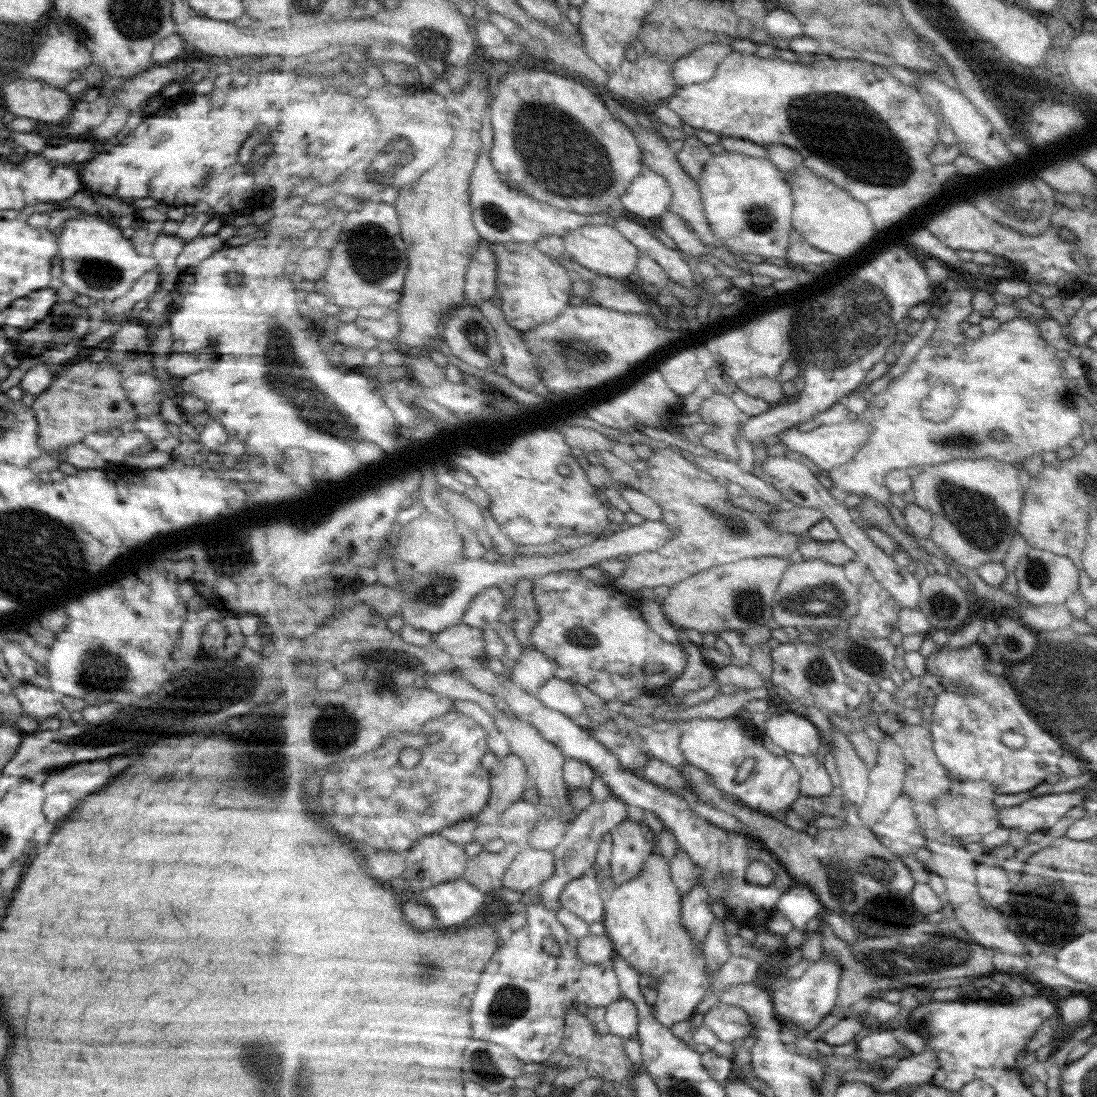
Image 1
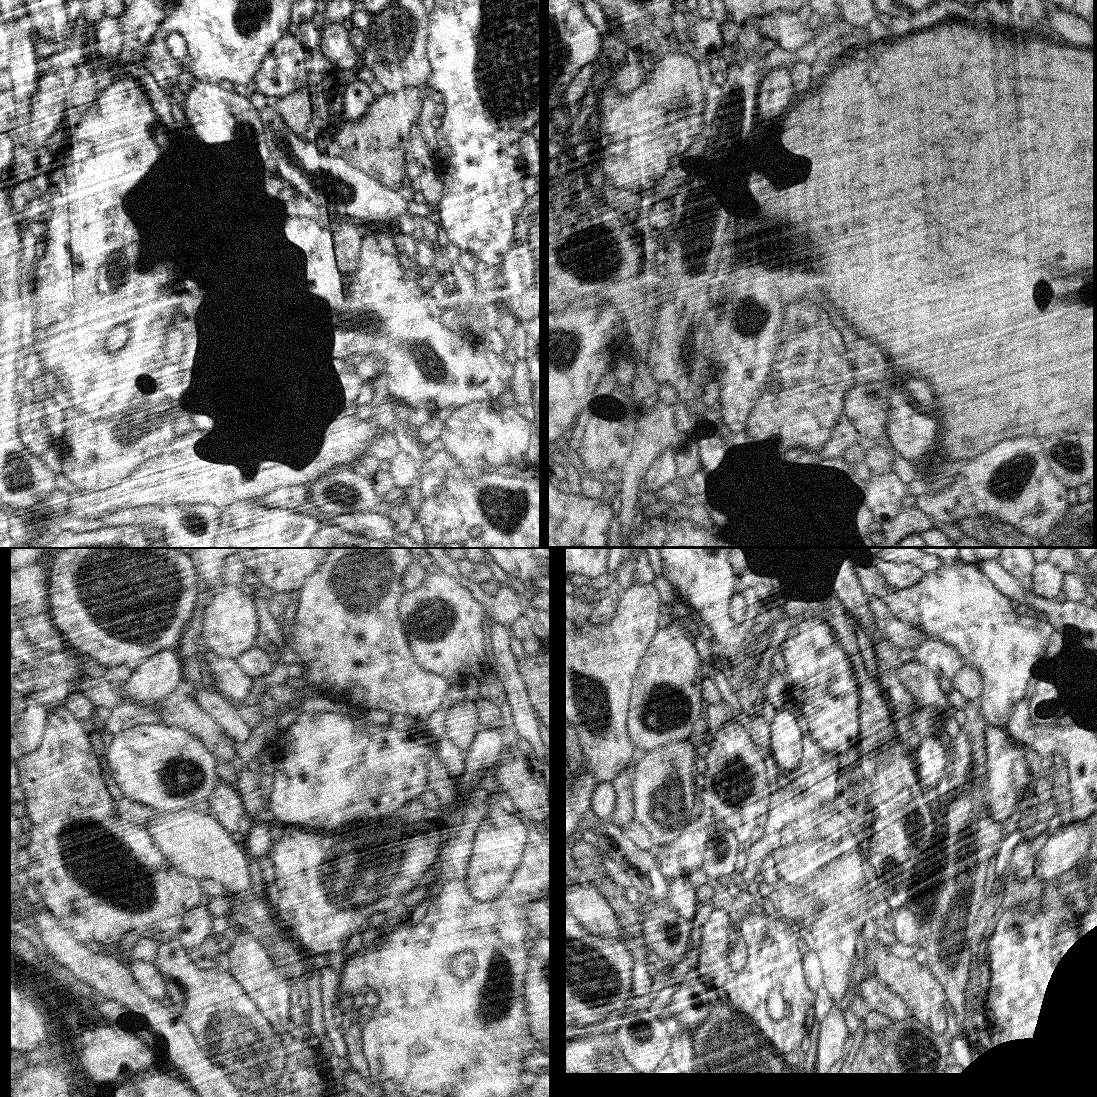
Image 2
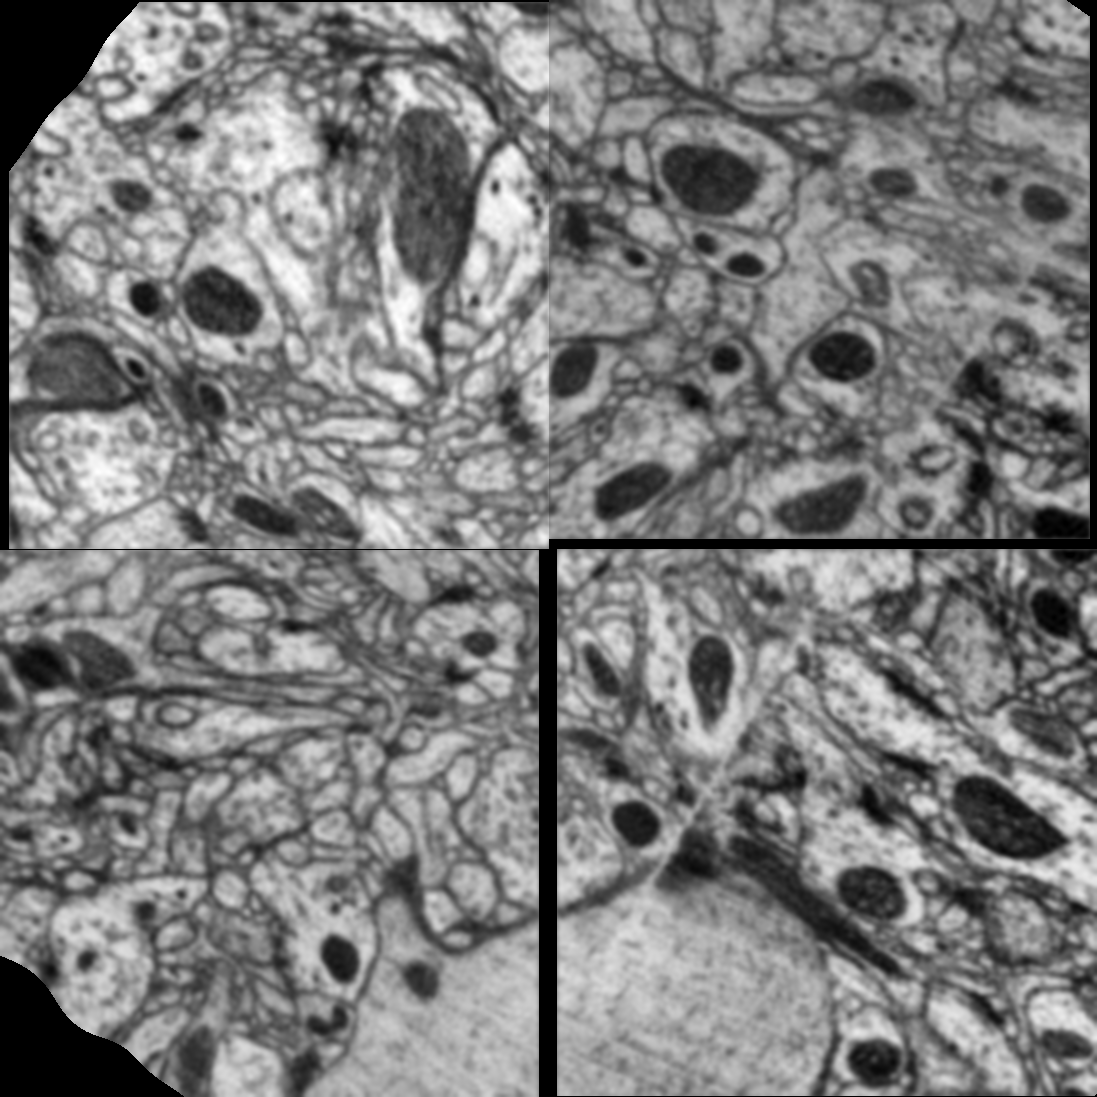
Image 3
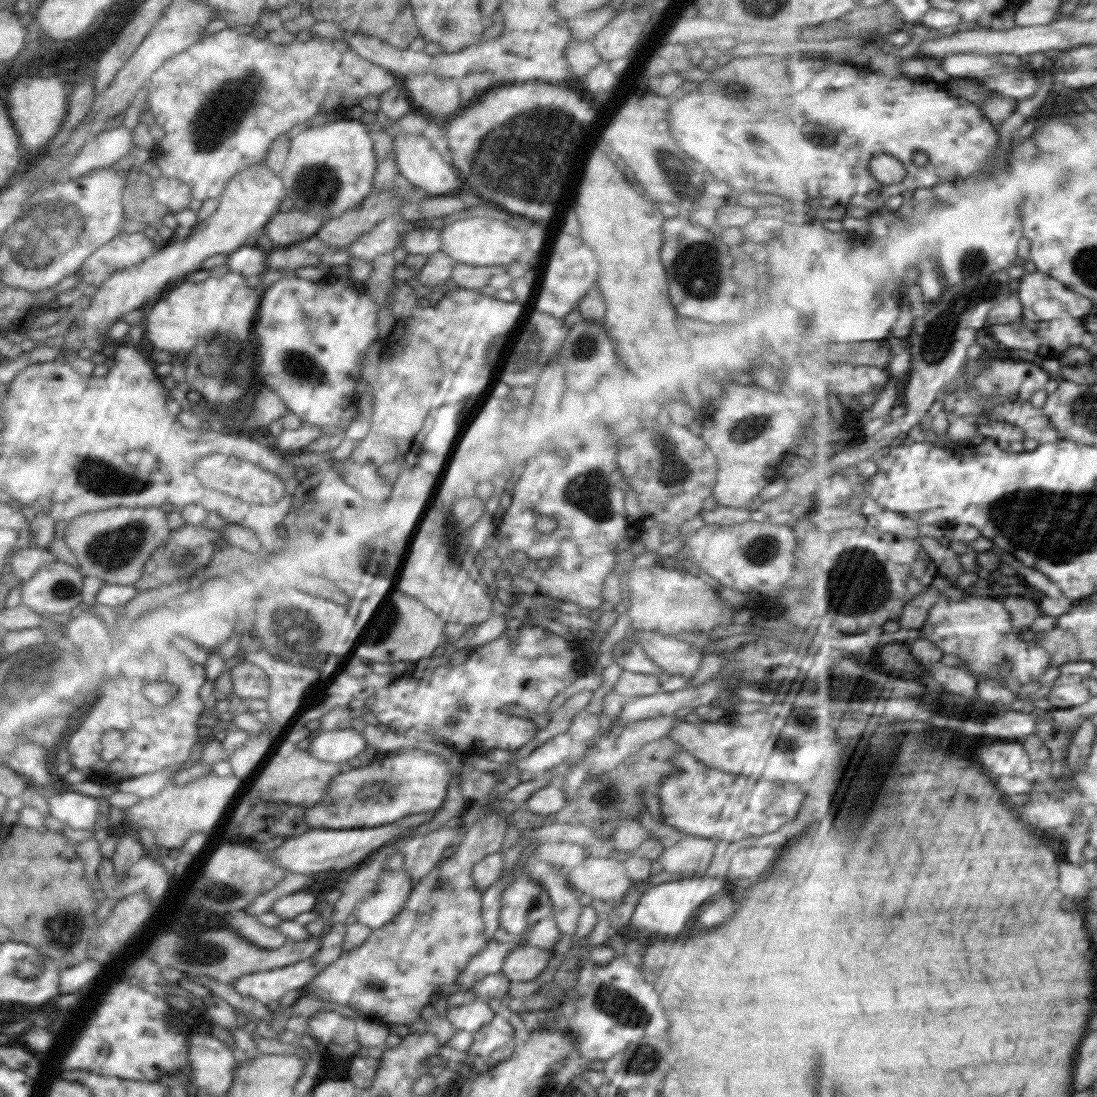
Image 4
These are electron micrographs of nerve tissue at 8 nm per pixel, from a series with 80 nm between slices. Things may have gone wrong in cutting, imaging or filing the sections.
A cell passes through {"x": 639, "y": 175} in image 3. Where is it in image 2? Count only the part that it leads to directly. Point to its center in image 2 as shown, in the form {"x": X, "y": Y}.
{"x": 152, "y": 683}

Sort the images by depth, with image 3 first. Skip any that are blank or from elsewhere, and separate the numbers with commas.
3, 1, 2, 4

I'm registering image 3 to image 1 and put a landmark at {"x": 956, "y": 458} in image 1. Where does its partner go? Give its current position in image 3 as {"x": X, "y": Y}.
{"x": 258, "y": 263}

